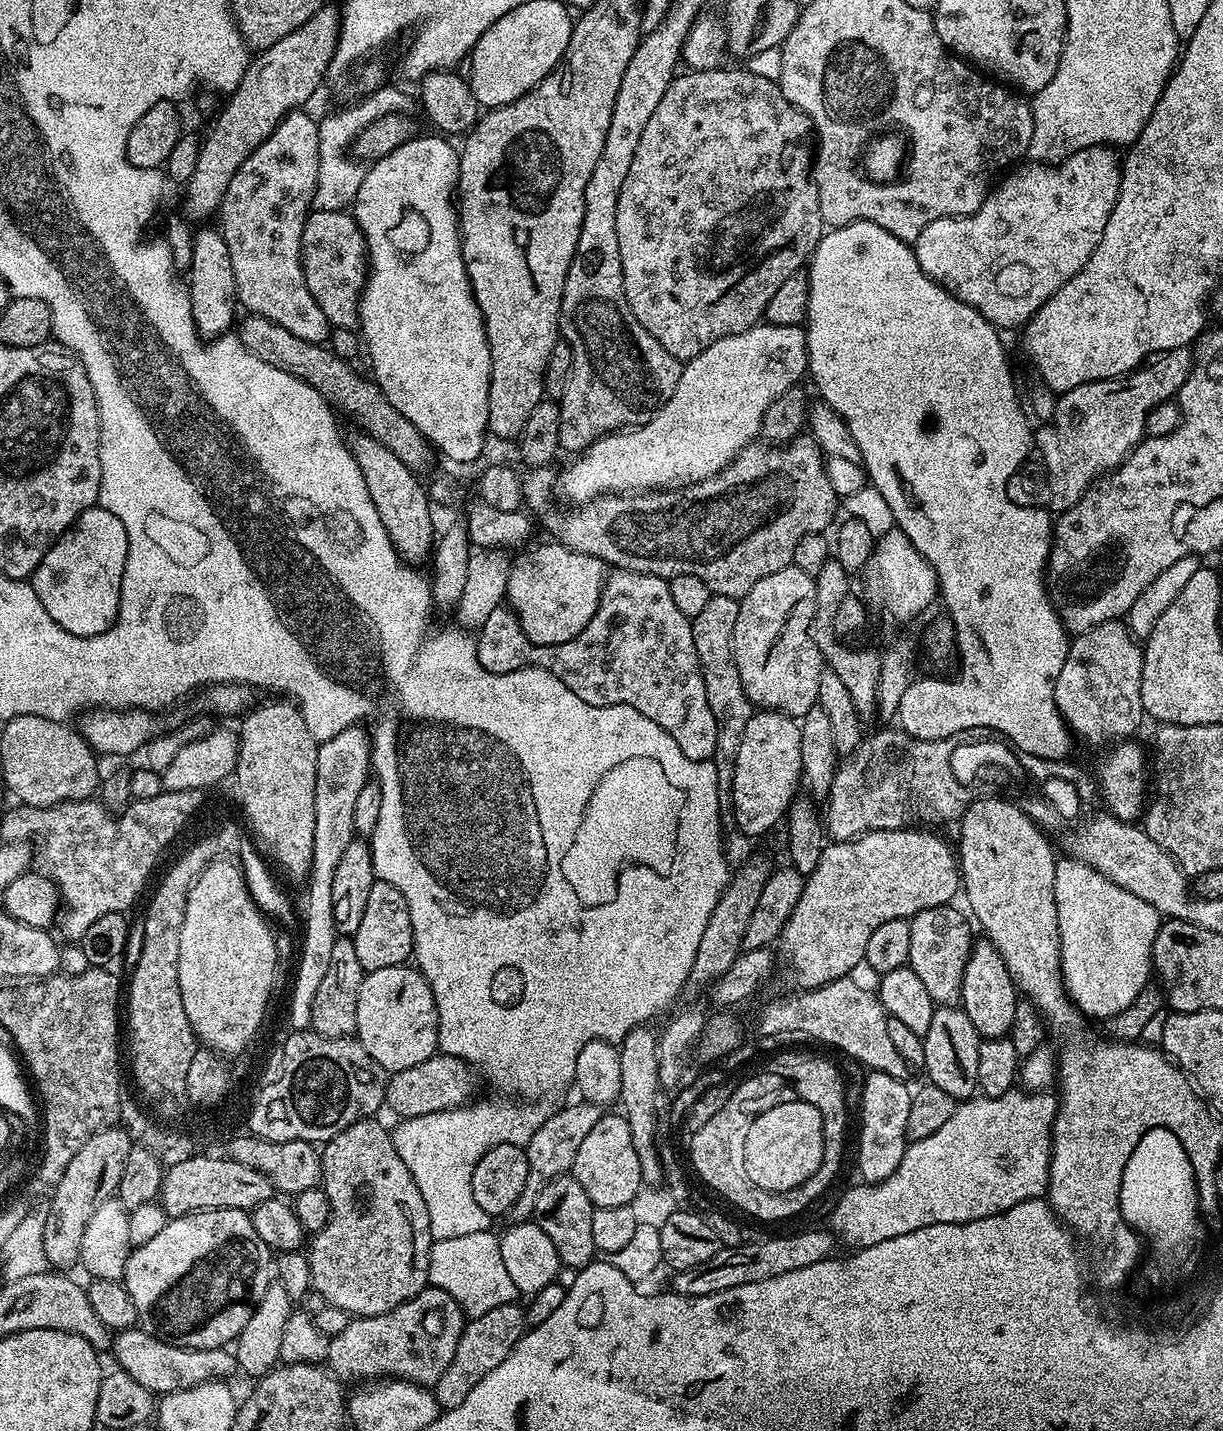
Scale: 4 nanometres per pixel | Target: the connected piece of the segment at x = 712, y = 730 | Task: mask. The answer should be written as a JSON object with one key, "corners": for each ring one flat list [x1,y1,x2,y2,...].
{"corners":[[623,570,609,571,594,618,590,618,590,622,584,627,582,634,578,634,570,642,555,645,549,652,552,653,549,654,548,661,546,661,548,671,554,673,562,682,566,682,566,686,570,690,574,690,574,694,578,694,578,698,582,698,582,702,594,706,610,706,611,704,634,706,634,710,646,714,646,718,650,718,650,722,658,722,658,726,662,726,662,730,666,730,666,734,670,734,670,738,674,738,674,742,678,742,678,746,682,746,682,754,686,754,686,758,711,760,718,742,718,726,714,726,714,714,710,714,710,702,706,702,706,682,700,673,700,659,696,657,692,622,689,616,682,614,682,610,678,610,678,605,670,595,668,580,665,577]]}

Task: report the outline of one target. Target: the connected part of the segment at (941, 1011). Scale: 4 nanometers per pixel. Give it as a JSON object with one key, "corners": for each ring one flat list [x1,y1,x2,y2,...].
{"corners":[[937,1007,934,1018,930,1018,930,1030,926,1030,924,1041,923,1071,928,1072,927,1083,946,1090,950,1098,958,1102,973,1099,978,1089,978,1046,982,1037,974,1030,974,1022,966,1018,963,1007]]}

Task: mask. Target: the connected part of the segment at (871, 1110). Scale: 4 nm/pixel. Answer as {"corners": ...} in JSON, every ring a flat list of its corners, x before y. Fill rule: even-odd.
{"corners":[[869,1071,867,1075,860,1092,860,1149,856,1152,856,1168,863,1183,877,1184,898,1170,898,1162,902,1162,904,1149,910,1143,906,1118,910,1118,912,1092,905,1081,890,1078,890,1074]]}

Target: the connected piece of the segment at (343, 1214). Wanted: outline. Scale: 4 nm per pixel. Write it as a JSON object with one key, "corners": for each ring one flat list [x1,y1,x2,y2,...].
{"corners":[[369,1118,354,1122,350,1126,346,1126,346,1130,342,1130,333,1140,327,1141,323,1145,320,1166,322,1169,322,1187,328,1199,328,1221,326,1226,322,1226,320,1232,311,1237,310,1247,306,1252,310,1266,310,1278,312,1279,311,1287,314,1292,317,1292,324,1299,325,1305,338,1310,346,1310,354,1318,386,1314,390,1310,394,1310,394,1306,402,1306,402,1302,414,1298,423,1288,429,1287,428,1267,430,1266,430,1250,434,1243,430,1230,430,1214,426,1210,426,1202,422,1202,422,1190,418,1190,410,1170,406,1170,406,1162,402,1162,402,1158,398,1158,398,1150,394,1150,391,1131,387,1127,384,1129,378,1121,379,1119]]}

